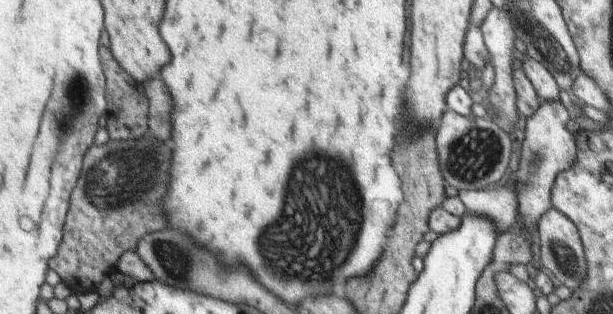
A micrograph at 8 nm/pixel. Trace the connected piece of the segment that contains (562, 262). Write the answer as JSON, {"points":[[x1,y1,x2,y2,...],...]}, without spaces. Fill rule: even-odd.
{"points":[[550,207,538,218,536,227,539,262,570,291,578,289,585,281,586,263,576,224,561,211]]}

